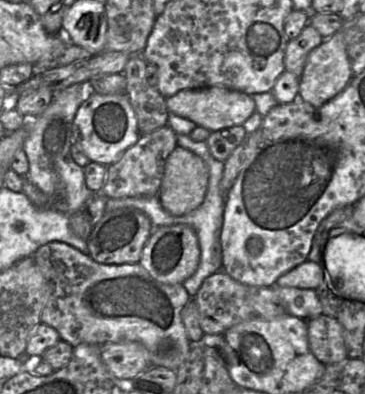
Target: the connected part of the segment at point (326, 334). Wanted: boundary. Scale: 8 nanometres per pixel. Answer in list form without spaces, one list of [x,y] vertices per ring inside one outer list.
[[[320,315],[307,321],[311,352],[324,365],[348,358],[342,325],[333,317]]]

